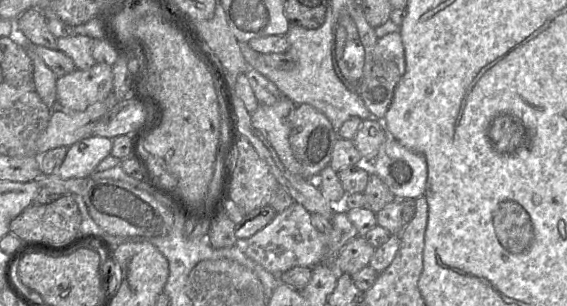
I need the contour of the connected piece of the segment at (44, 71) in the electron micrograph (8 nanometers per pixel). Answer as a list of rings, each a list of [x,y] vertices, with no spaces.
[[[20,31],[17,33],[16,41],[21,46],[26,48],[27,53],[33,64],[33,78],[32,87],[40,96],[42,101],[52,110],[58,108],[57,106],[57,77],[53,71],[45,64],[42,58],[32,49],[31,43]]]

